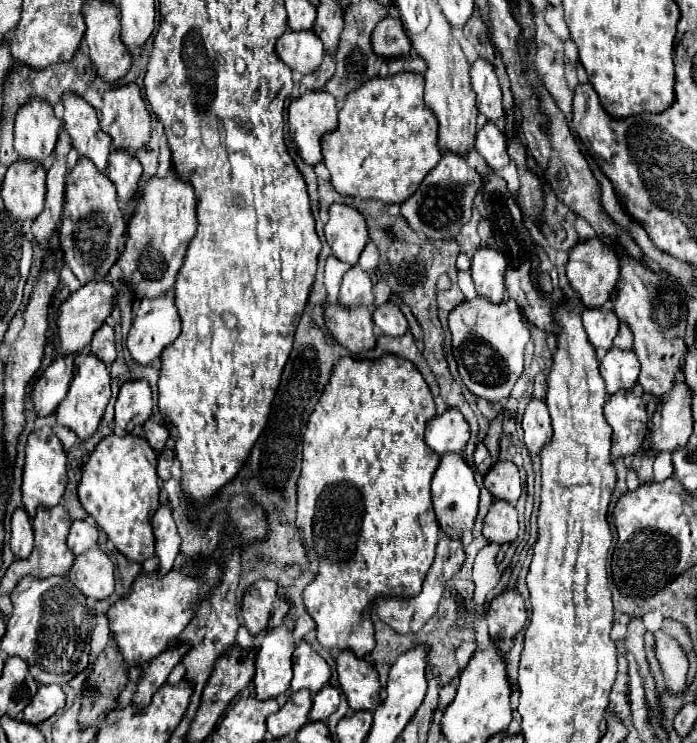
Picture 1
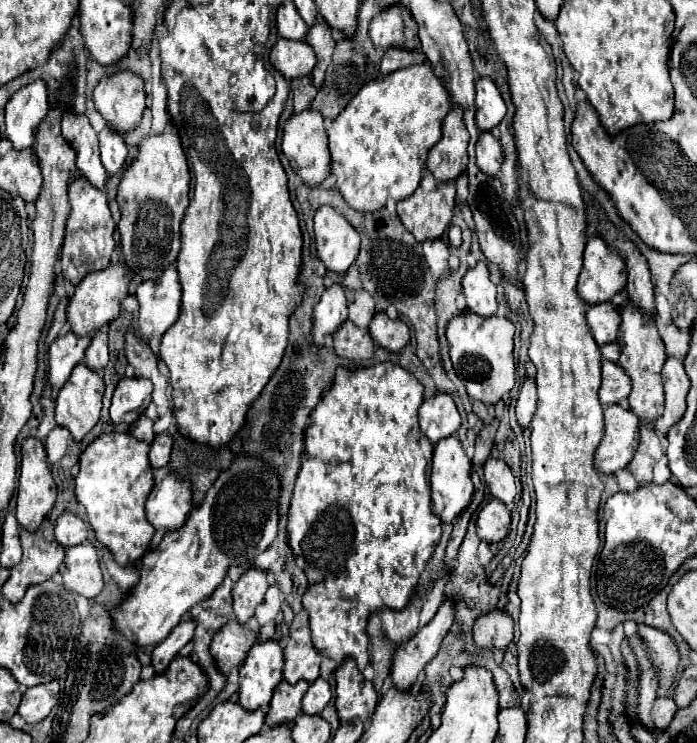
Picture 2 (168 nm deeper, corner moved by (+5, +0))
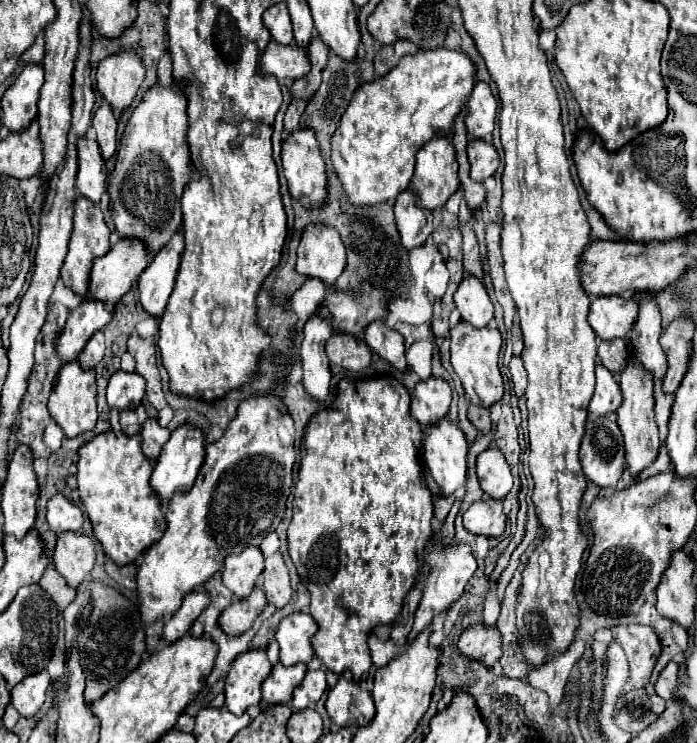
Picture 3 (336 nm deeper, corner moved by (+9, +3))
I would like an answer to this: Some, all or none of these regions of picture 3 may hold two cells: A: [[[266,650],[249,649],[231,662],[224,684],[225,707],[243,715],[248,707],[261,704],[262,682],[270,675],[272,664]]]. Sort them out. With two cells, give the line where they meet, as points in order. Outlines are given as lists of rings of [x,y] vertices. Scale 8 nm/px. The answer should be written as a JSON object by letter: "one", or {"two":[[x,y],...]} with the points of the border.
{"A":"one"}

